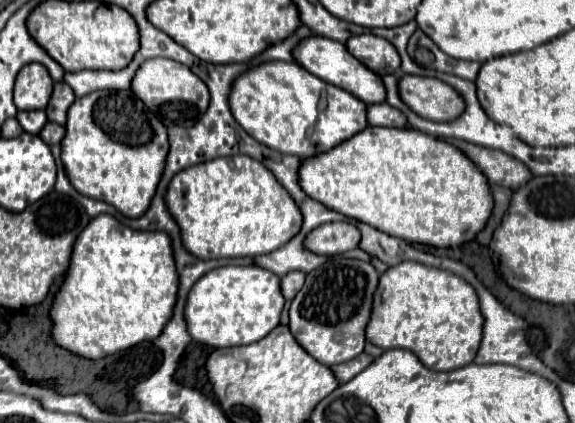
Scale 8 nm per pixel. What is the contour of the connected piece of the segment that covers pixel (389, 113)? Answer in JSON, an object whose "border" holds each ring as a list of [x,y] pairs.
{"border":[[[380,103],[380,107],[368,107],[368,121],[370,125],[384,125],[384,127],[406,127],[408,119],[396,107],[388,103]]]}

